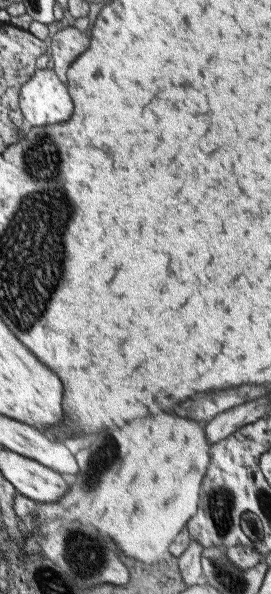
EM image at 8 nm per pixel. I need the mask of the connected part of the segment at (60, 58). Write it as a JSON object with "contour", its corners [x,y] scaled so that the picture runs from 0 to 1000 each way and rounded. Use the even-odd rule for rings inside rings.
{"contour":[[[240,42],[229,51],[188,62],[185,101],[196,103],[196,116],[240,141],[251,135],[247,118],[255,111],[317,86],[332,72],[332,59],[292,52],[277,44]]]}

